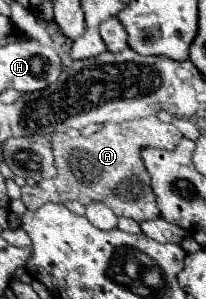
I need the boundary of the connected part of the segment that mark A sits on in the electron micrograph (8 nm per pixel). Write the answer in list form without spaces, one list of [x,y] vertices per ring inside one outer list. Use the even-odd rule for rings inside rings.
[[[158,116],[128,120],[122,124],[104,124],[104,128],[88,138],[78,136],[70,138],[62,132],[52,136],[54,150],[54,166],[58,174],[54,178],[42,180],[36,186],[22,186],[22,202],[28,210],[38,210],[46,202],[66,204],[70,200],[78,200],[82,204],[102,202],[116,216],[126,216],[136,222],[156,218],[158,208],[148,182],[148,172],[144,170],[140,148],[156,146],[164,150],[174,150],[182,140],[180,130],[174,124],[166,124],[158,120]]]

